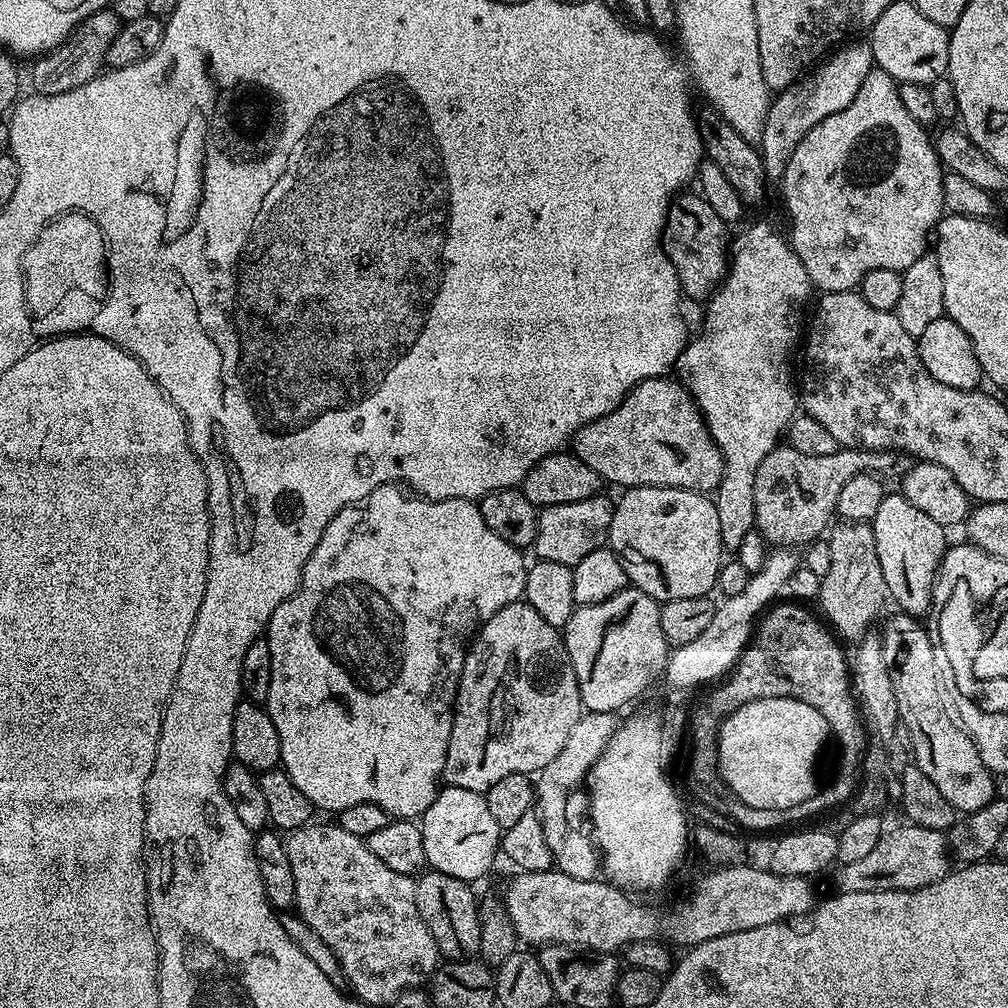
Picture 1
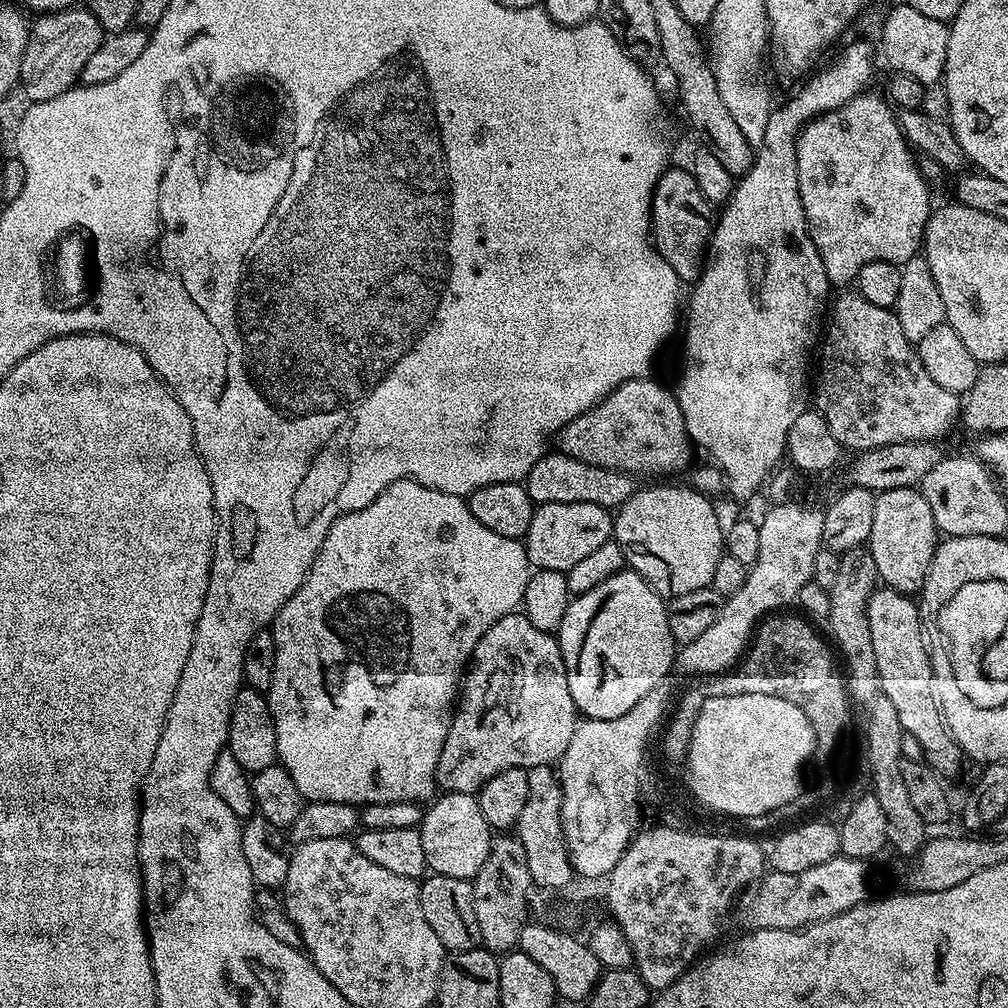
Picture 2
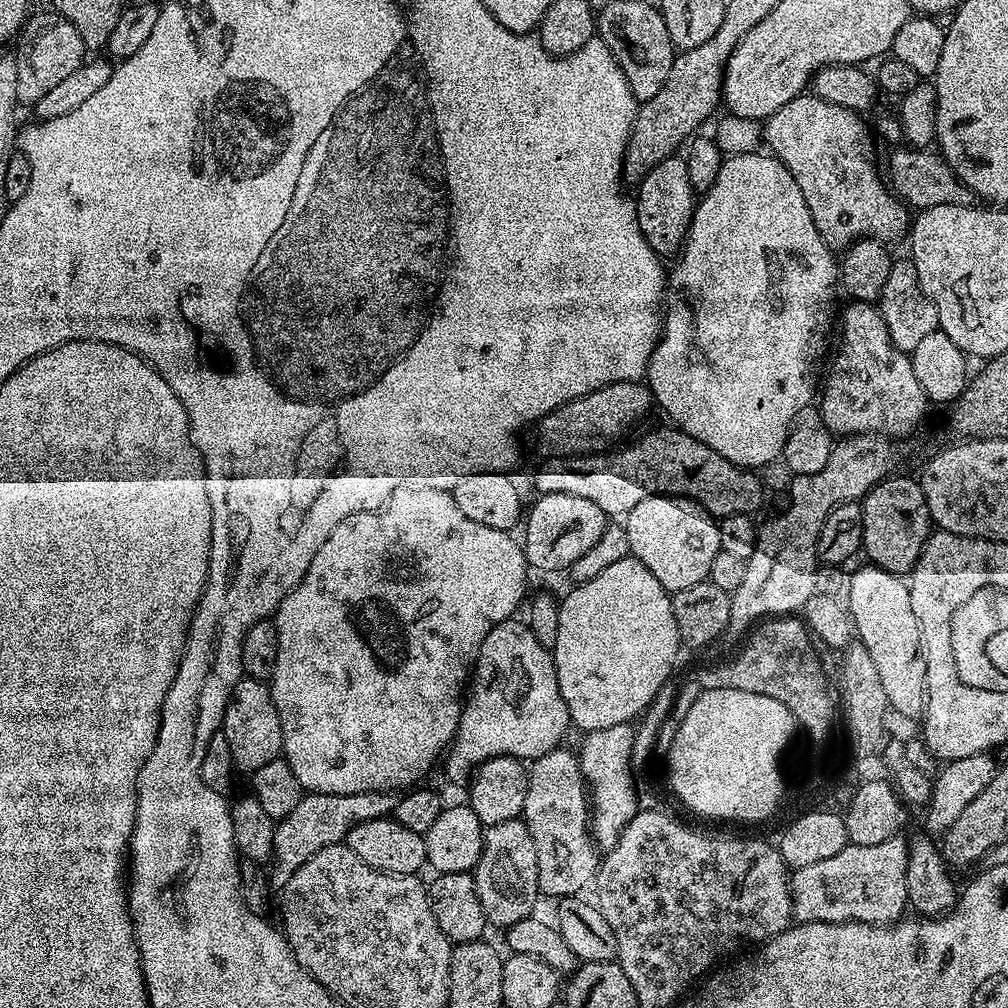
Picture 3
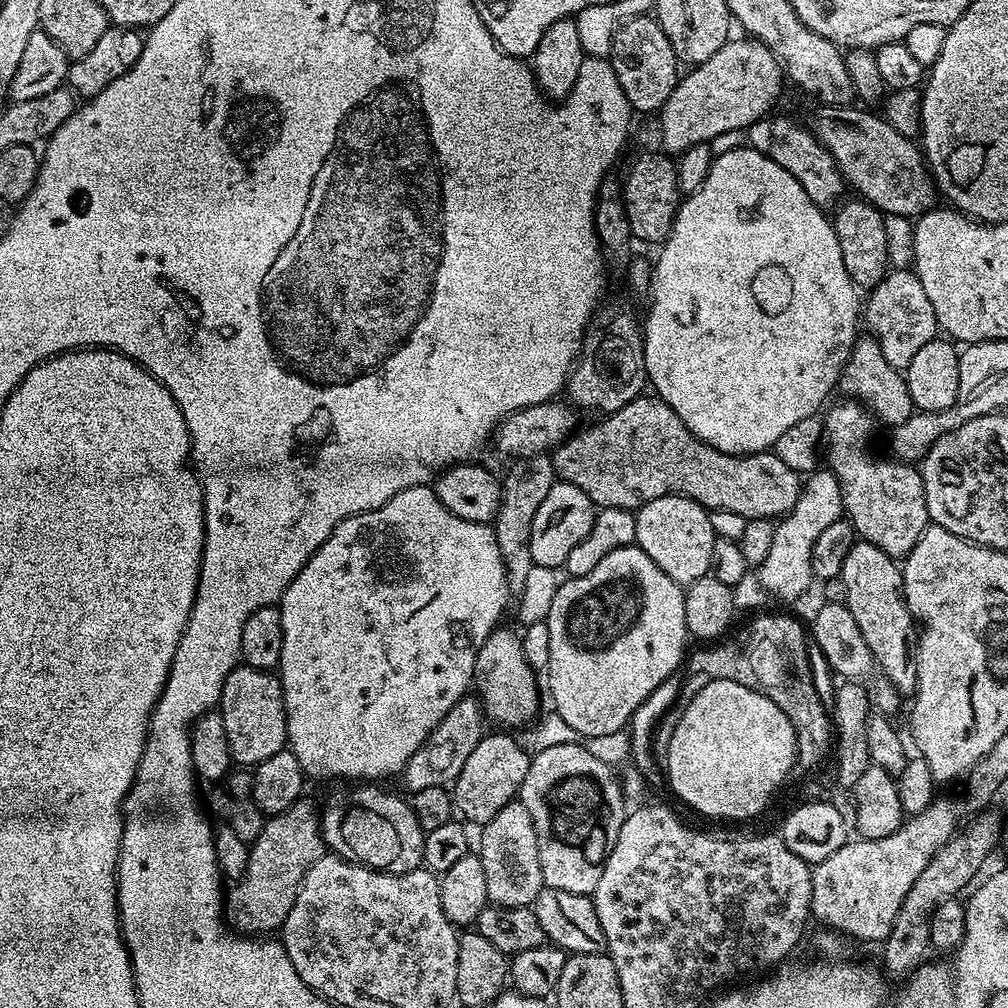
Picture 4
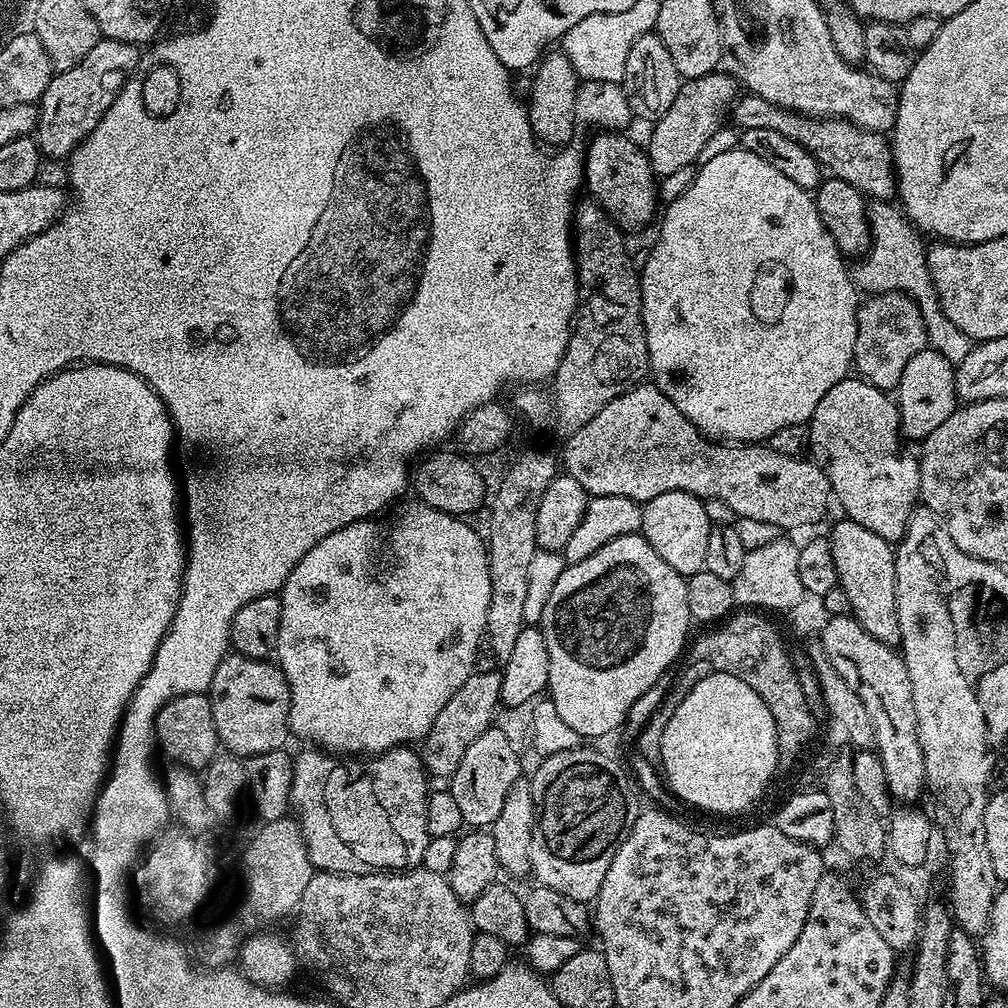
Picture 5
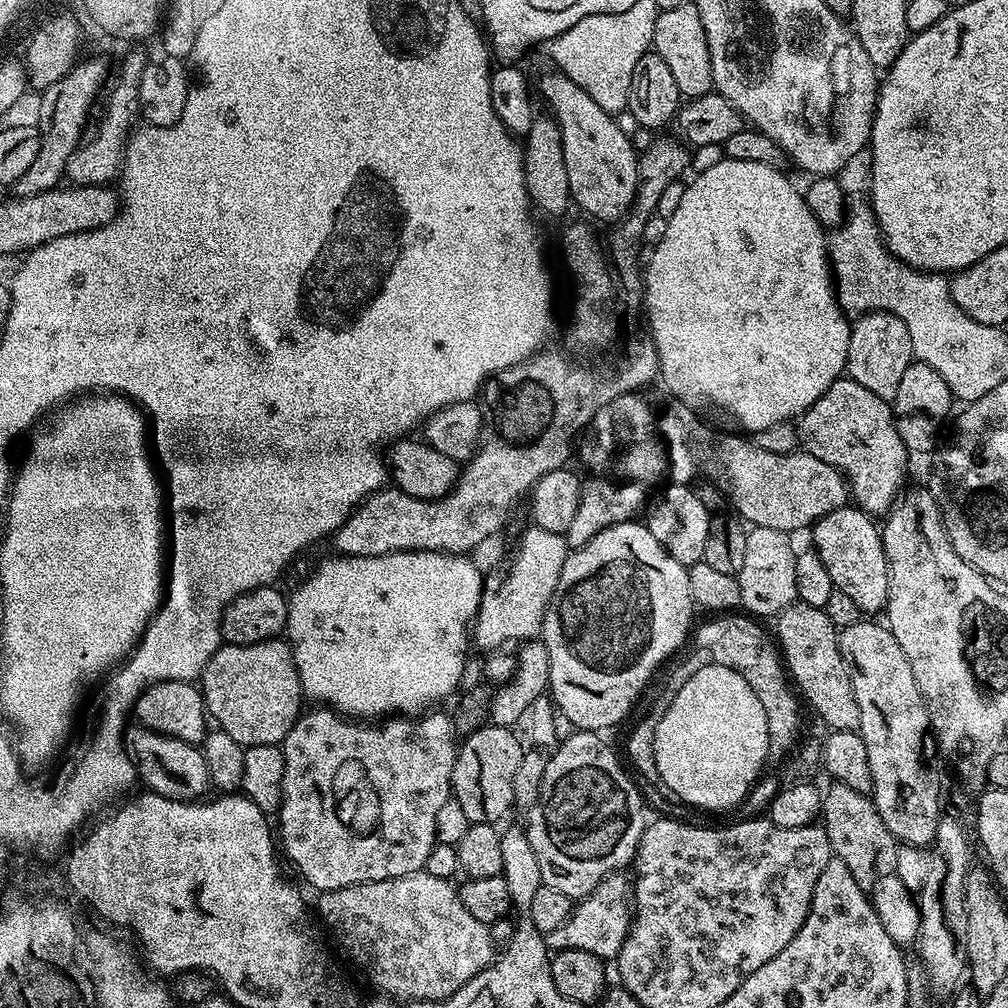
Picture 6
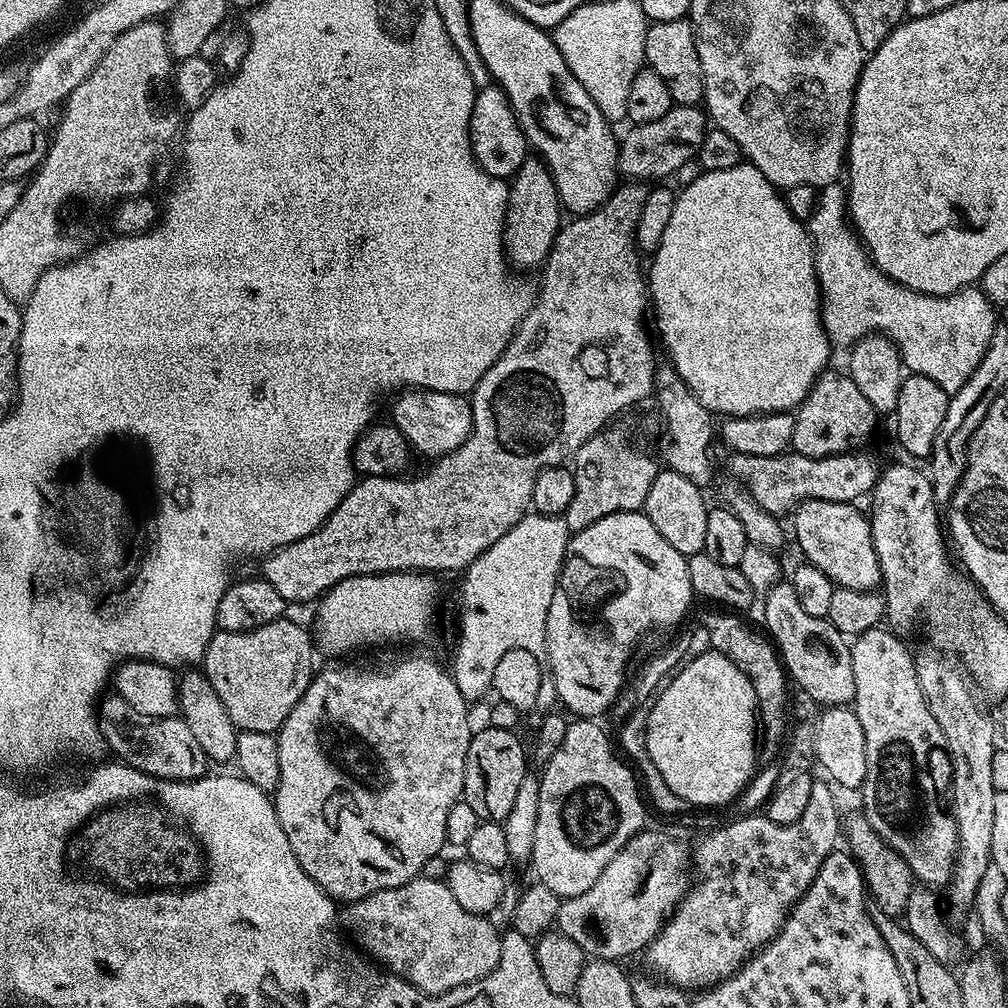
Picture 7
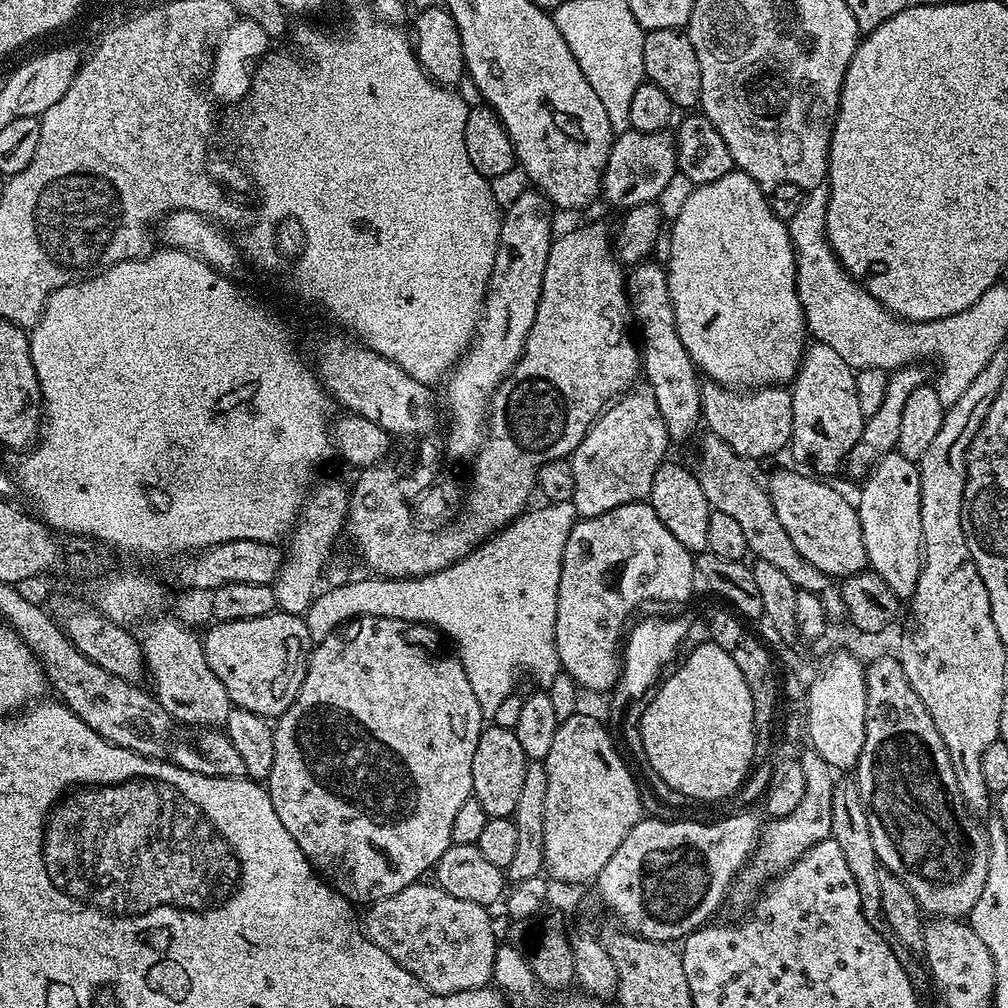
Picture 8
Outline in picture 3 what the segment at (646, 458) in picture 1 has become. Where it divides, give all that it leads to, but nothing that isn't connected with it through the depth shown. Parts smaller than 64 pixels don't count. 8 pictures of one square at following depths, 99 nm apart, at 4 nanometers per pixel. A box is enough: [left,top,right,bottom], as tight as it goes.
[534,380,653,458]

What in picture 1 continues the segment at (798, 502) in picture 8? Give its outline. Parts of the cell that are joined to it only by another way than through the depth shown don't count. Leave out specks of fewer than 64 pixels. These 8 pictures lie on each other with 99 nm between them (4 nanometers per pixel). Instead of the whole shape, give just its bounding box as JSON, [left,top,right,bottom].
[879,615,997,813]

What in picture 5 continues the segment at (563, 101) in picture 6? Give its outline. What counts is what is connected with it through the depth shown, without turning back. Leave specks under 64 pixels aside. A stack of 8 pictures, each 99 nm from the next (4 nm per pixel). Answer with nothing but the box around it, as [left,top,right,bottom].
[584,130,658,234]

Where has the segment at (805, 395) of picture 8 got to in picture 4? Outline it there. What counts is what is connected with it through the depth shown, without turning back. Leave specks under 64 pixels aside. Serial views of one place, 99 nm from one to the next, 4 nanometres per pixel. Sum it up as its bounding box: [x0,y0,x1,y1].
[822,398,930,558]

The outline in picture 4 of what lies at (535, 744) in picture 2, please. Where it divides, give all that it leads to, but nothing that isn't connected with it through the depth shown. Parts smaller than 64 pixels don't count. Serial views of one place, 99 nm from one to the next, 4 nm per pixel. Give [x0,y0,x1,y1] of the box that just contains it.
[472,627,542,726]

